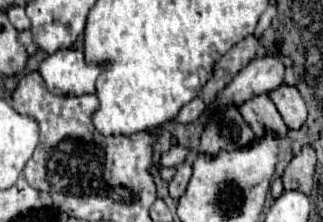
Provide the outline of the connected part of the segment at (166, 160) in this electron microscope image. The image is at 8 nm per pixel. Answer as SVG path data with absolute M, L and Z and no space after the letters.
M173 146L169 152L165 152L161 158L159 158L159 168L165 168L165 166L179 166L187 156L187 148L183 146Z

